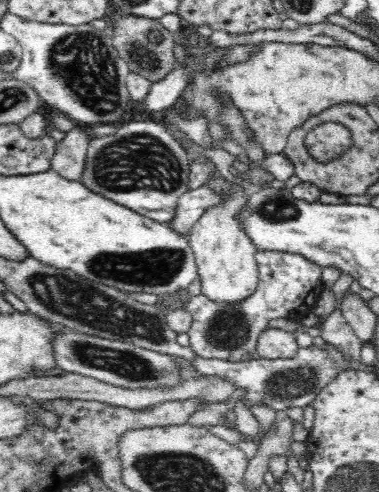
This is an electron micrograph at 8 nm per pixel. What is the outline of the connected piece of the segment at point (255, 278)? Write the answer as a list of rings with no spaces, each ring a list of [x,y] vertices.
[[[216,170],[207,177],[204,185],[220,195],[220,202],[204,210],[194,224],[192,234],[187,236],[196,259],[201,292],[214,302],[238,303],[247,299],[259,284],[259,266],[255,259],[258,250],[248,237],[241,218],[249,195],[242,186],[226,180]]]

